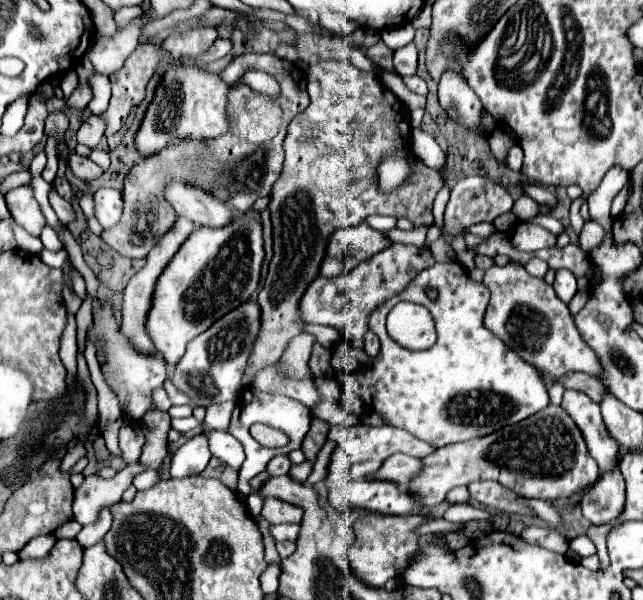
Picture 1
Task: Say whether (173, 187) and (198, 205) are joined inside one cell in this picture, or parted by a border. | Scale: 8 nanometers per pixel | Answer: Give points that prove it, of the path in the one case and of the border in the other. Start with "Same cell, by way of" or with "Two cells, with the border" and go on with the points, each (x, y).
Same cell, by way of (186, 199)

